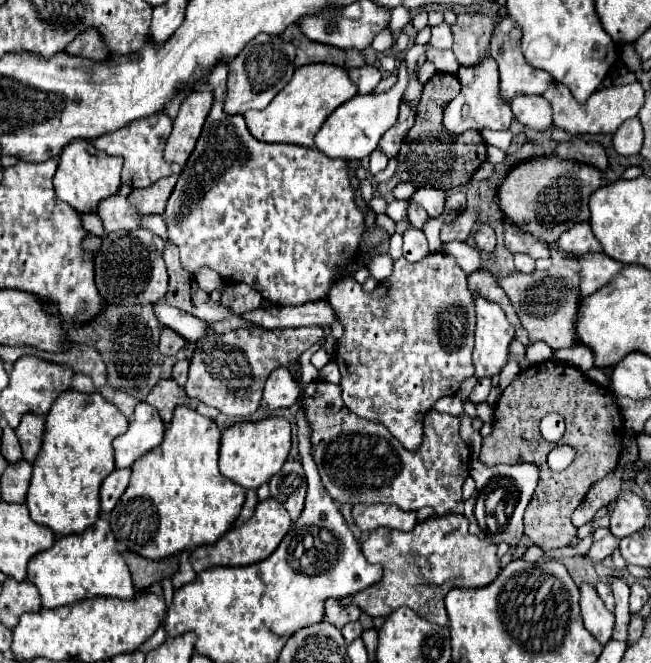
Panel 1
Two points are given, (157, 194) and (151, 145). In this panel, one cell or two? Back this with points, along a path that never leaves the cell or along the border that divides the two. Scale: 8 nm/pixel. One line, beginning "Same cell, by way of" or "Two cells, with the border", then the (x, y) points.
Two cells, with the border (133, 188), (148, 188), (149, 186), (156, 184), (160, 179), (165, 179), (174, 175), (178, 175)

